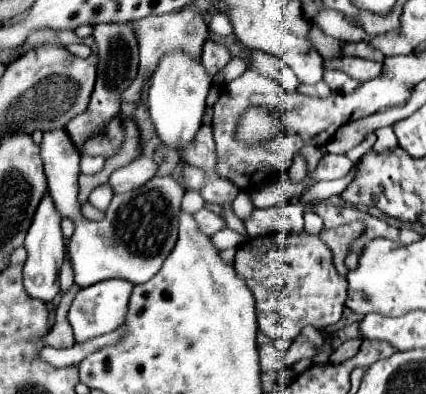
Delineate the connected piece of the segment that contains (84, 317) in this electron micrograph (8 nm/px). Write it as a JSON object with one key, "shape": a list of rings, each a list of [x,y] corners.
{"shape":[[[105,280],[93,286],[87,286],[85,290],[79,290],[67,312],[67,320],[73,328],[75,342],[85,342],[85,340],[117,330],[125,322],[125,310],[129,308],[131,292],[133,292],[133,284],[125,280]]]}

